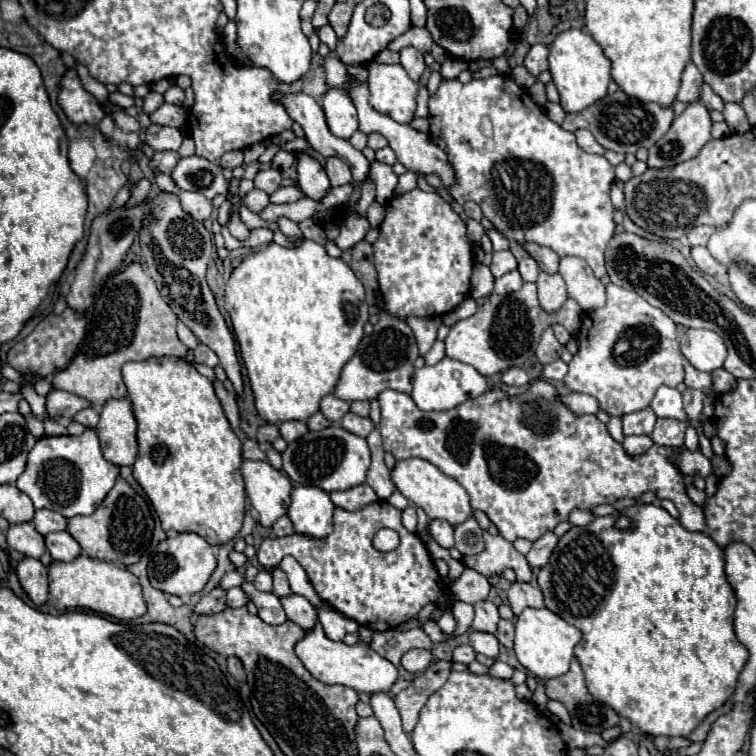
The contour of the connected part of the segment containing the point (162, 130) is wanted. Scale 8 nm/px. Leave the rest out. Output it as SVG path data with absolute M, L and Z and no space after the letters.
M150 125L144 135L146 143L154 151L178 151L182 143L182 133L176 127L164 127L164 125Z

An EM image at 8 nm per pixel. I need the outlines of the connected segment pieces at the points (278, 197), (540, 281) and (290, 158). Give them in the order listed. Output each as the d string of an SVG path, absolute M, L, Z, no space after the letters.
M280 187L276 193L270 195L270 203L294 203L302 197L298 187Z
M540 273L538 279L536 279L536 285L538 285L538 299L540 299L540 305L546 309L546 311L556 311L562 307L562 303L568 299L568 293L566 293L566 283L564 279L554 273Z
M280 149L280 151L276 153L276 157L272 159L272 167L280 169L282 173L286 173L292 165L294 165L294 155L292 155L292 151L284 151L284 149Z

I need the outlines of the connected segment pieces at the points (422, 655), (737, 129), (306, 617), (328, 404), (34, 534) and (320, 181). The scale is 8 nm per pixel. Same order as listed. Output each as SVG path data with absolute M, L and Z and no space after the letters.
M410 649L404 657L402 657L402 667L410 673L420 673L424 671L432 661L430 651L426 649Z
M724 103L724 119L732 133L744 133L750 129L750 125L744 117L744 111L740 109L738 103Z
M290 595L290 597L282 597L280 601L282 601L284 611L286 611L286 615L288 615L288 619L292 623L296 623L298 627L302 627L304 631L314 629L318 617L316 617L314 605L308 599L304 599L300 595Z
M326 395L322 401L320 401L320 411L324 413L324 417L328 417L332 423L340 423L342 417L348 413L350 409L350 403L344 401L344 399L338 399L336 395Z
M18 523L10 525L6 531L6 541L12 549L20 551L22 555L28 557L40 557L46 547L44 547L44 537L34 529L32 523Z
M296 153L296 173L298 173L300 189L310 199L320 199L330 187L324 167L312 155Z

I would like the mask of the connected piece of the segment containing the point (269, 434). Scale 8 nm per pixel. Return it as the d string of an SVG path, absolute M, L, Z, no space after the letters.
M266 423L266 425L258 427L256 437L258 437L258 441L260 441L260 443L262 443L262 441L270 441L270 443L272 443L274 439L278 439L278 437L280 437L278 425L270 425L270 423Z

